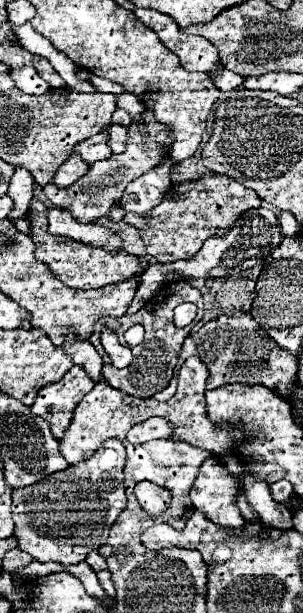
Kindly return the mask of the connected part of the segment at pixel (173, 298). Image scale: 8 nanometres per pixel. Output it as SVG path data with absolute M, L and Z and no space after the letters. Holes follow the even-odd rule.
M187 281L171 283L169 289L165 287L157 297L153 297L153 299L151 299L145 307L141 307L135 315L125 315L125 317L121 317L121 319L99 319L94 325L94 331L89 341L103 357L104 365L101 371L103 381L109 383L109 385L115 387L115 389L127 393L127 395L139 397L139 399L149 399L149 397L153 397L155 393L163 391L163 389L169 385L171 377L173 377L173 369L175 369L175 365L177 365L177 357L179 357L181 345L183 345L183 341L187 339L187 335L191 333L191 329L193 329L193 325L195 325L195 323L191 323L191 325L187 325L185 329L179 329L179 327L175 327L175 323L173 323L173 309L175 309L179 303L185 303L185 301L191 301L191 303L197 305L197 315L199 315L199 319L195 319L195 323L201 321L201 315L203 315L201 293L199 293L197 289L193 289L191 285L187 285ZM137 323L145 327L145 339L143 339L141 345L131 347L131 351L133 351L133 361L131 361L131 365L125 367L125 369L117 369L117 367L113 367L113 363L111 363L109 356L101 345L101 330L105 327L112 328L118 335L119 341L126 342L123 334L127 331L127 327L137 325Z

